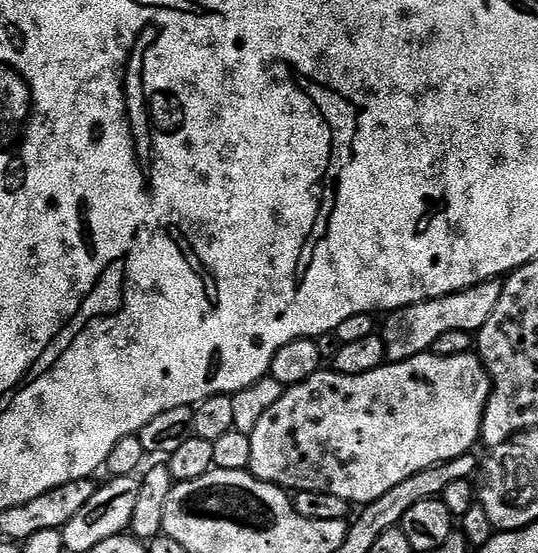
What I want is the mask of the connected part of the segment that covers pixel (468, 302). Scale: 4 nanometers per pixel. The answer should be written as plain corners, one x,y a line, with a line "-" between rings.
496,279
474,285
460,293
450,293
437,299
422,301
404,309
397,309
386,314
387,322
382,322
381,336
387,348
387,361
394,363
416,357
418,353
434,350
437,339
445,335
445,331
465,331
478,334
481,327
493,315
493,307
501,300
503,281

